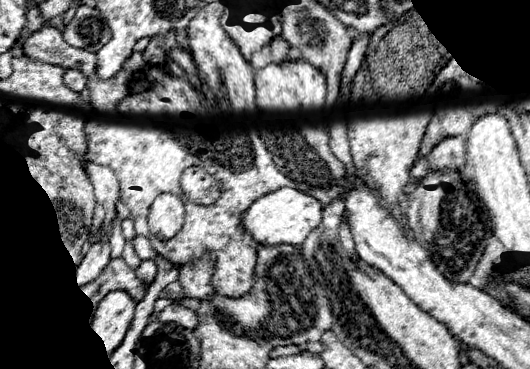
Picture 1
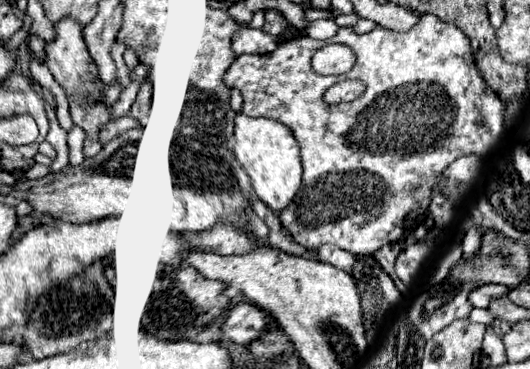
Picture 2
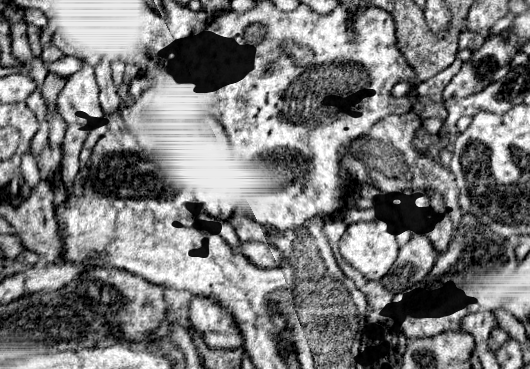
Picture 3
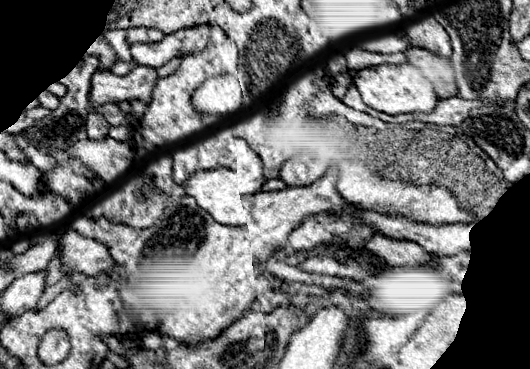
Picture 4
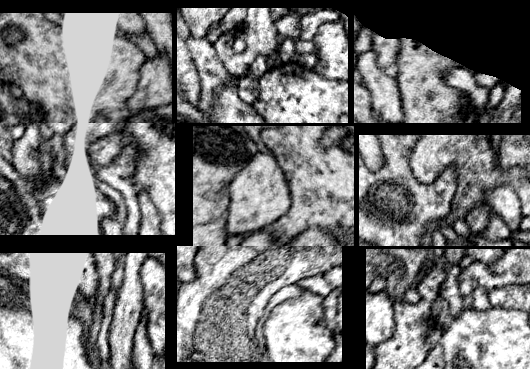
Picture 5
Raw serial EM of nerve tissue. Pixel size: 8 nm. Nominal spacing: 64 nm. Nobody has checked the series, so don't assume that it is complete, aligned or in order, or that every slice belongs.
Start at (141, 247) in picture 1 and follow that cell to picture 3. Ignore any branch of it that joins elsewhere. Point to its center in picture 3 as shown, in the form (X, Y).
(241, 3)

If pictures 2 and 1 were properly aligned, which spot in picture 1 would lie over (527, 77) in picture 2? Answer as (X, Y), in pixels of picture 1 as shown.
(89, 92)

